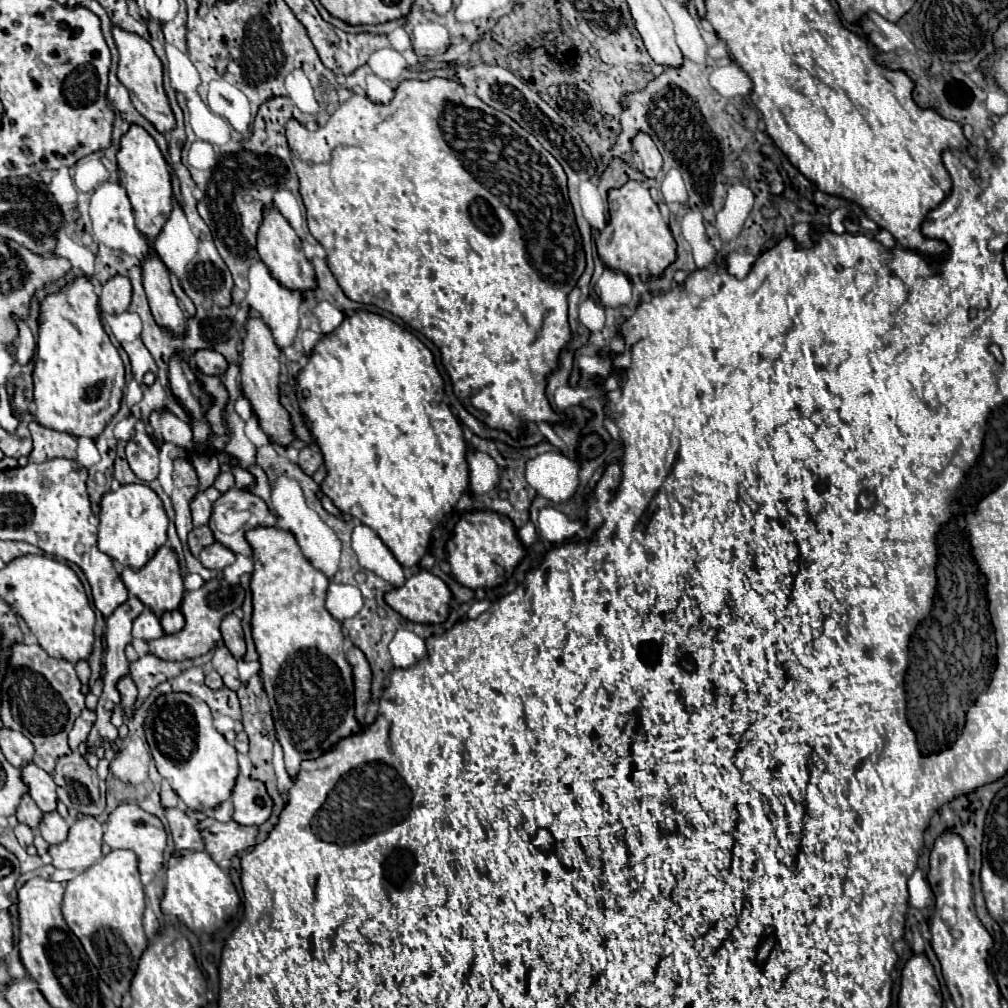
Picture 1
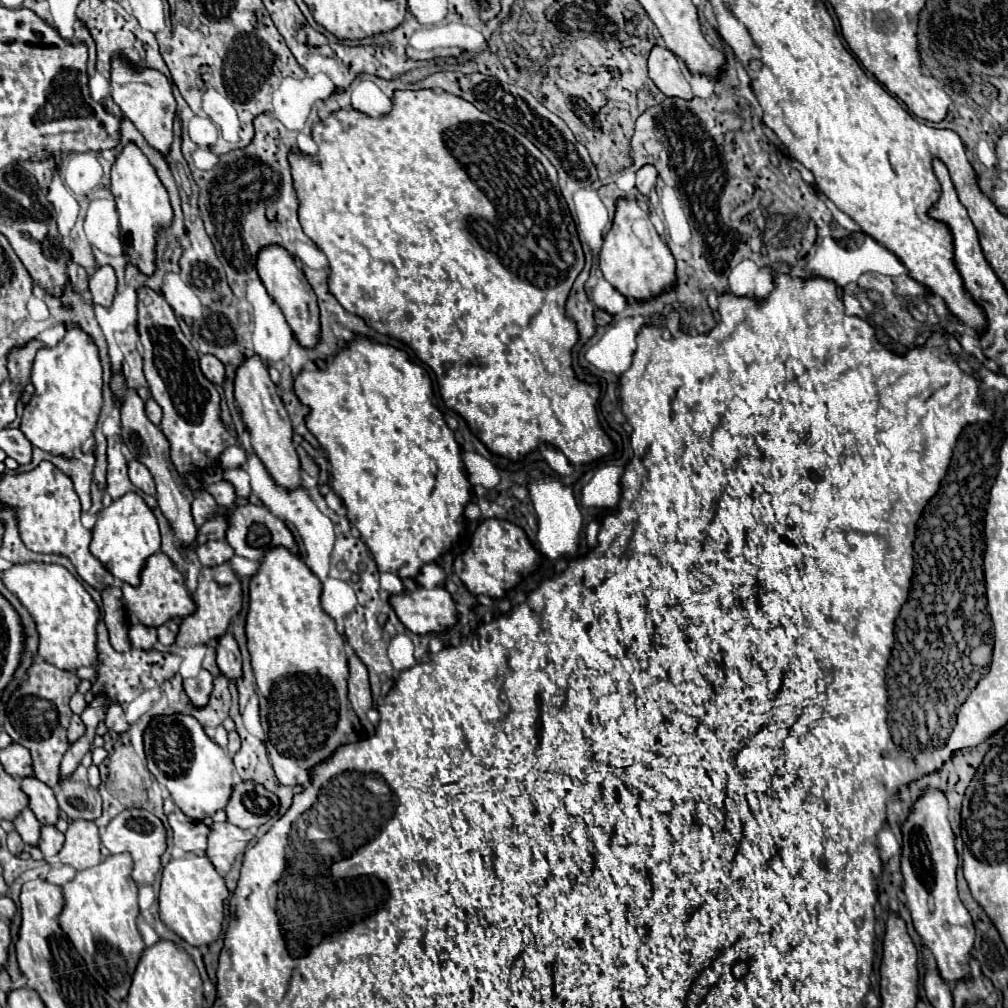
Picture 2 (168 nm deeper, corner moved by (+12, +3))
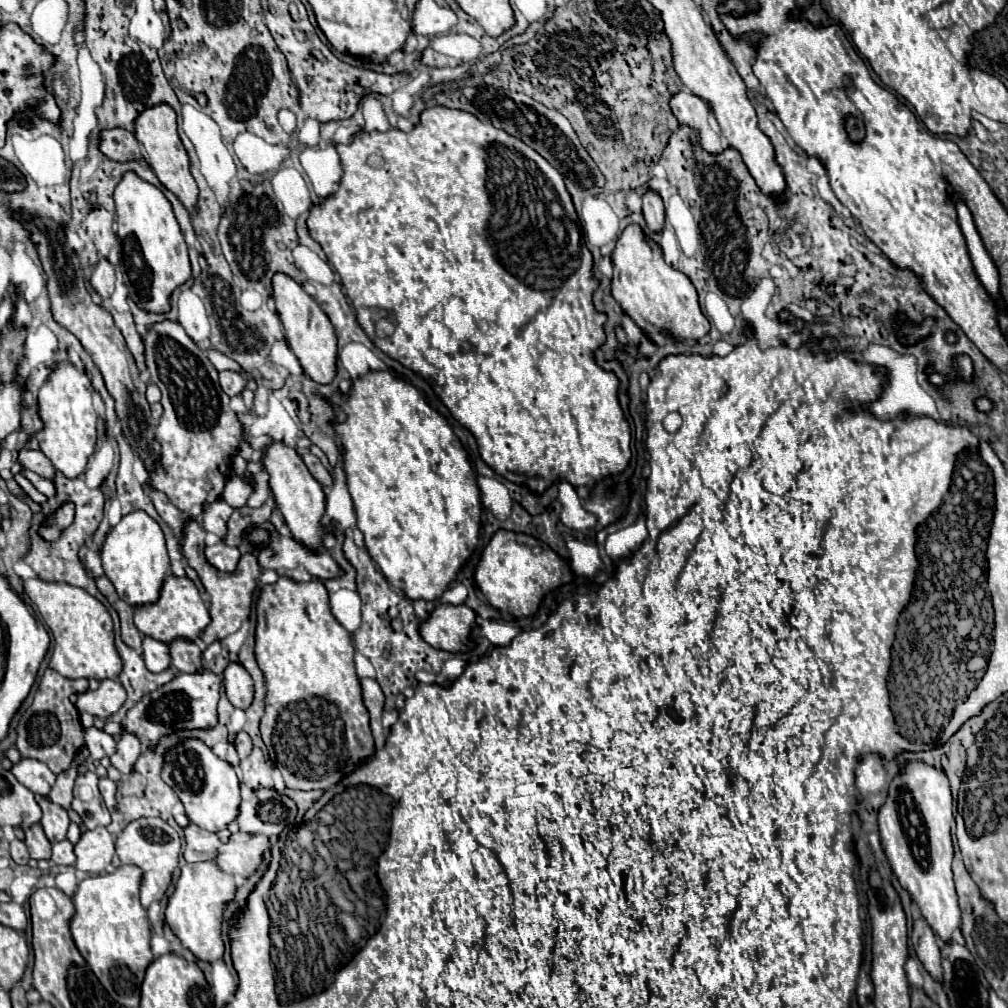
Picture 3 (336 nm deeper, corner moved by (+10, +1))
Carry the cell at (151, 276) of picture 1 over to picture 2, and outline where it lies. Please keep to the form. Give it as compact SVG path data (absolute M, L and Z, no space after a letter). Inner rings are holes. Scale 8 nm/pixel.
M150 287L138 289L138 335L144 349L144 375L152 397L162 407L162 433L170 441L170 457L184 477L190 471L206 471L216 465L220 453L236 439L220 421L220 395L198 367L198 351L184 337L172 307L162 293Z

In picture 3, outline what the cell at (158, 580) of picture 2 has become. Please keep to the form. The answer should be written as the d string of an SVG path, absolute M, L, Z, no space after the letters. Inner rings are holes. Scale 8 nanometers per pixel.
M170 575L160 591L160 599L152 605L142 605L136 607L134 613L134 625L138 627L138 631L146 637L152 637L156 641L162 643L172 643L176 639L186 639L186 641L196 641L202 637L204 627L210 623L210 615L208 609L196 589L196 585L190 579L180 579Z

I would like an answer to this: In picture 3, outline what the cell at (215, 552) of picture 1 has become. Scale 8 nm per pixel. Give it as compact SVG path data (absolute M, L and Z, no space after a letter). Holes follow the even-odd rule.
M218 543L218 545L212 545L212 547L206 547L206 559L218 571L232 573L236 569L236 565L238 565L240 551L236 547L228 547L226 543Z

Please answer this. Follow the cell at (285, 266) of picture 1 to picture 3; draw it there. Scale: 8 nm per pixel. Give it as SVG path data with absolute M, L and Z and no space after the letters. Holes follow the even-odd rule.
M278 273L278 277L274 277L272 289L274 289L272 297L276 301L278 315L288 333L288 345L298 357L304 373L316 383L322 385L332 383L332 379L336 377L336 335L334 335L334 327L330 325L330 319L306 291L284 273Z

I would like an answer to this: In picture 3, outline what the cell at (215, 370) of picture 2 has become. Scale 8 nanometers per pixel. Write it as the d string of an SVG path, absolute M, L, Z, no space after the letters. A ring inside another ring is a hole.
M222 371L220 373L220 385L224 389L226 395L234 397L234 395L240 395L244 389L246 389L246 379L234 371Z

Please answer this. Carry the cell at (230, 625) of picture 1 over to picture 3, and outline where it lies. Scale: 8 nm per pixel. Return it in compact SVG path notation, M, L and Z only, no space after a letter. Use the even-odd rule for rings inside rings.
M230 663L226 667L224 687L226 687L226 697L234 707L246 711L252 705L254 685L252 685L252 677L248 675L248 671L242 665Z

